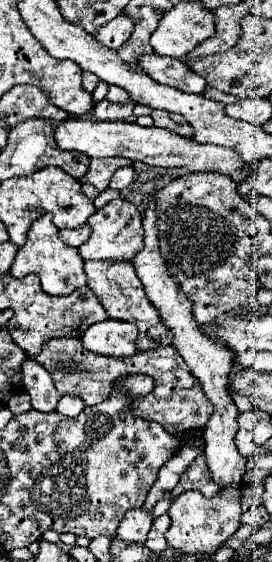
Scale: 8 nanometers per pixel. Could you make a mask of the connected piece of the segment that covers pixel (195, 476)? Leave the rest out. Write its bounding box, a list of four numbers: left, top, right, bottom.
[170,454,220,500]

